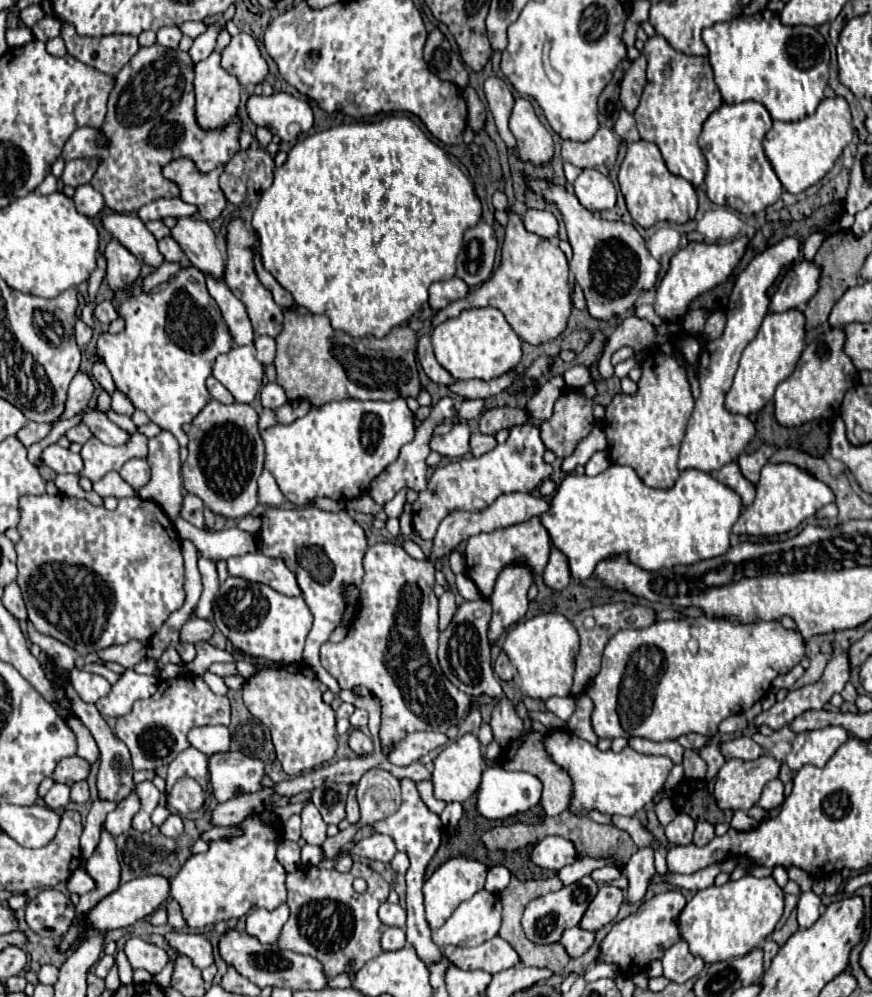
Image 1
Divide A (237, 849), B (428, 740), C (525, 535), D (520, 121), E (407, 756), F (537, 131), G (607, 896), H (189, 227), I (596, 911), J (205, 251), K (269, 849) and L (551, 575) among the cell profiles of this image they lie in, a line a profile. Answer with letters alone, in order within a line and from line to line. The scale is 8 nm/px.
A K
B E
C
D F
G I
H J
L

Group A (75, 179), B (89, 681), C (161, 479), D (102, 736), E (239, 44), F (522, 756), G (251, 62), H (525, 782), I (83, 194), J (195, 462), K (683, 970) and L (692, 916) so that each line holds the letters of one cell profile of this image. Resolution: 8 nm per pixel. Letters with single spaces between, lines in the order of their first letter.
A
B
C
D
E G
F
H
I
J
K
L

